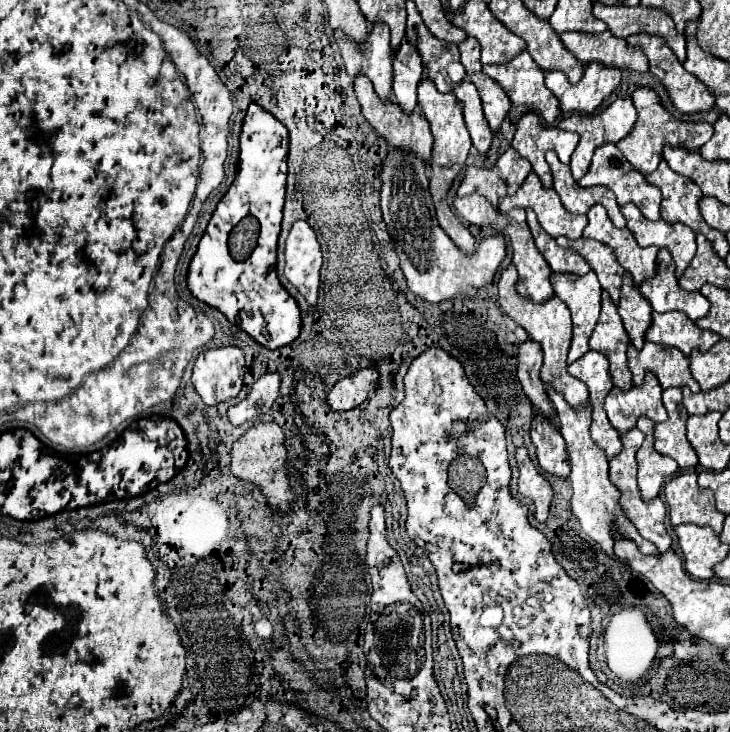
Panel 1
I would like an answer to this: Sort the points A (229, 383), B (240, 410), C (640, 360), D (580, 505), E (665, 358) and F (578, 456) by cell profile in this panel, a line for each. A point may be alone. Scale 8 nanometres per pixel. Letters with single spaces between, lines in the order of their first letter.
A
B
C E
D F

